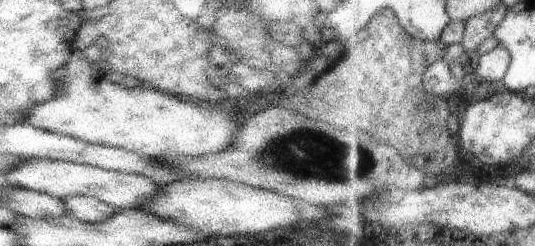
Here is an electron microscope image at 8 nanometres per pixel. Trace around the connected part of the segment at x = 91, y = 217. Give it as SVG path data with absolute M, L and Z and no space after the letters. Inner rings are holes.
M68 196L63 198L68 216L78 218L83 222L101 222L112 217L117 209L94 196Z

